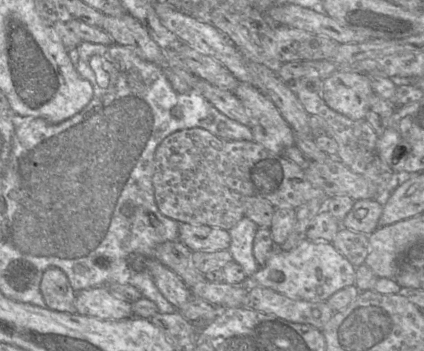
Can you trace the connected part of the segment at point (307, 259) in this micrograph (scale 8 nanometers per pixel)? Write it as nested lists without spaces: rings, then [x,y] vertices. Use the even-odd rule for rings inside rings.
[[[304,240],[290,251],[284,251],[275,246],[265,265],[247,277],[241,285],[247,287],[248,290],[258,286],[270,288],[294,300],[326,302],[334,293],[347,286],[355,285],[355,282],[356,267],[340,254],[330,242]],[[273,271],[282,273],[281,281],[270,279],[270,273]]]

